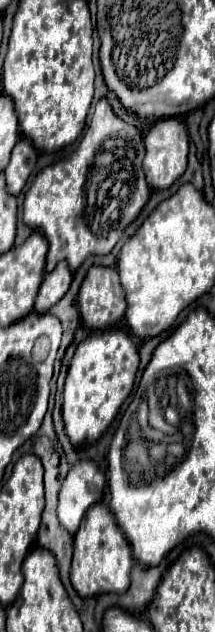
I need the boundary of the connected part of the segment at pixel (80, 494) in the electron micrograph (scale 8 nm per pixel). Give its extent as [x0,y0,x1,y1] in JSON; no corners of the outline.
[58,459,106,535]

